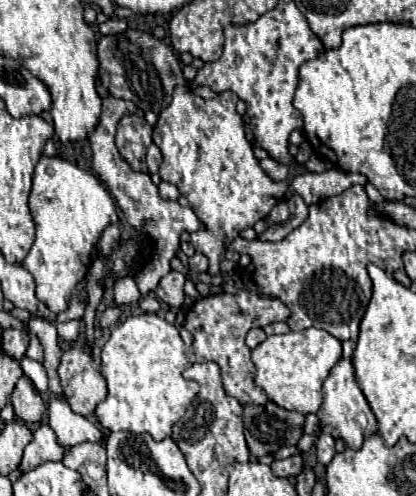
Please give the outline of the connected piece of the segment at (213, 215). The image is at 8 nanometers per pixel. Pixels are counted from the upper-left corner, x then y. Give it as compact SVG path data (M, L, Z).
M181 84L173 90L171 104L159 114L153 128L153 142L163 154L159 170L181 170L179 192L189 200L189 206L203 224L203 228L191 234L191 244L209 258L211 276L219 272L227 244L233 242L243 228L263 220L271 208L283 200L289 186L289 182L269 180L261 170L253 156L253 146L245 136L243 118L235 110L237 100L233 92L221 92L213 100L203 100Z

